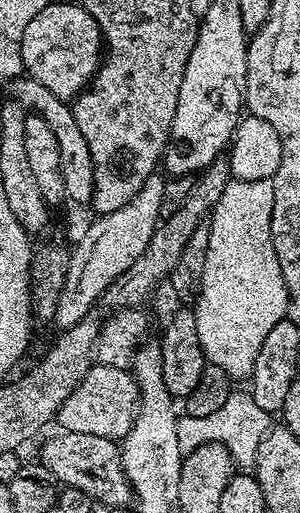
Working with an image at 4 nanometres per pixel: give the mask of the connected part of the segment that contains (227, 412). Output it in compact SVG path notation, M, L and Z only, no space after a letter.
M232 391L229 402L221 406L221 410L208 414L205 418L193 418L186 414L179 416L179 429L177 438L183 453L195 451L196 448L203 444L212 446L226 446L231 452L231 459L236 465L243 470L251 470L255 467L257 450L261 442L267 436L269 429L272 427L272 417L246 391Z

